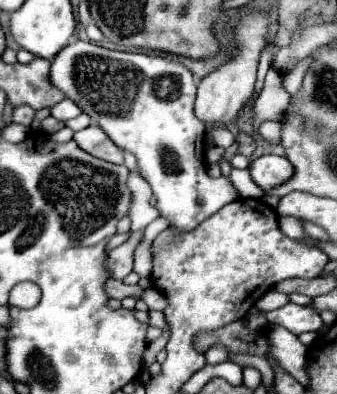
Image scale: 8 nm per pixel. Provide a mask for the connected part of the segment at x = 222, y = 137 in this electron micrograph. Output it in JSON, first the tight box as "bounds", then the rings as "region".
{"bounds":[206,125,234,149],"region":[[[214,125],[214,129],[208,131],[206,135],[208,135],[208,139],[210,139],[214,145],[224,147],[224,149],[234,143],[234,135],[232,135],[230,131],[226,131],[226,127],[216,127],[216,125]]]}

